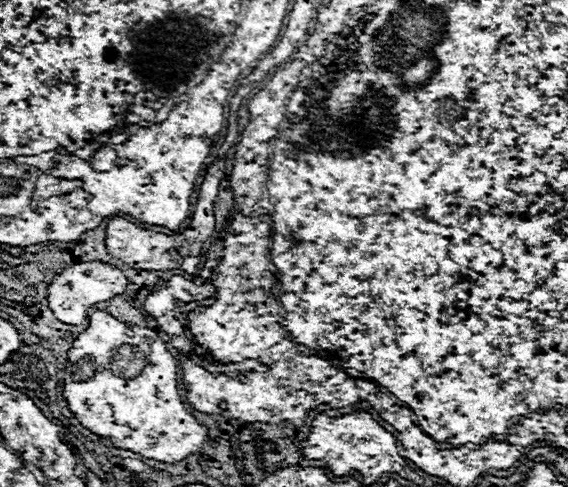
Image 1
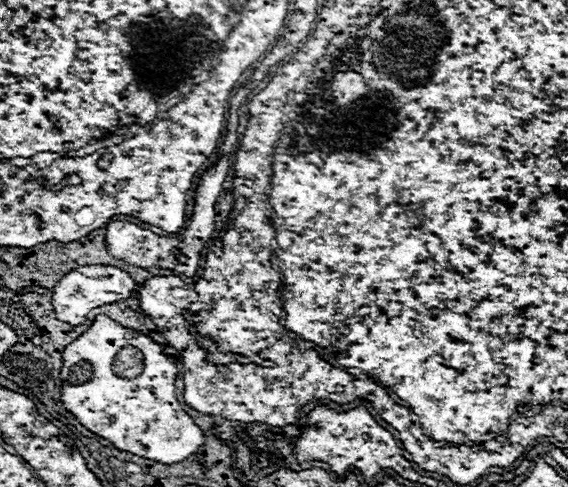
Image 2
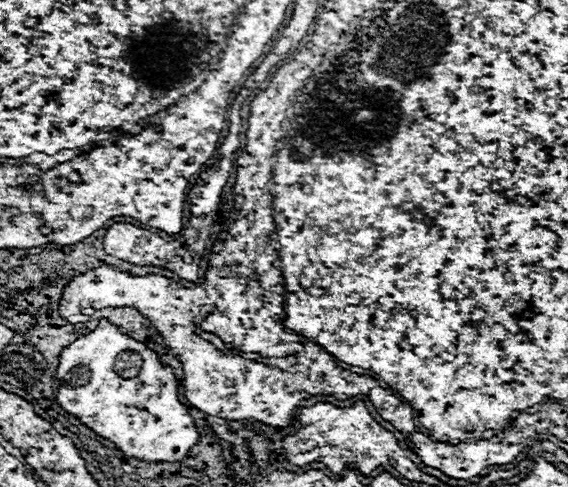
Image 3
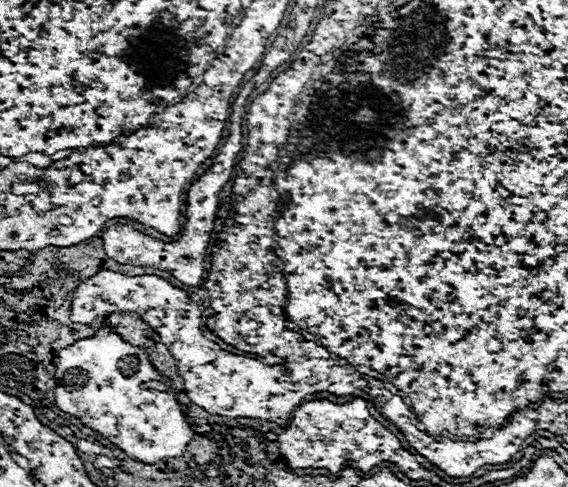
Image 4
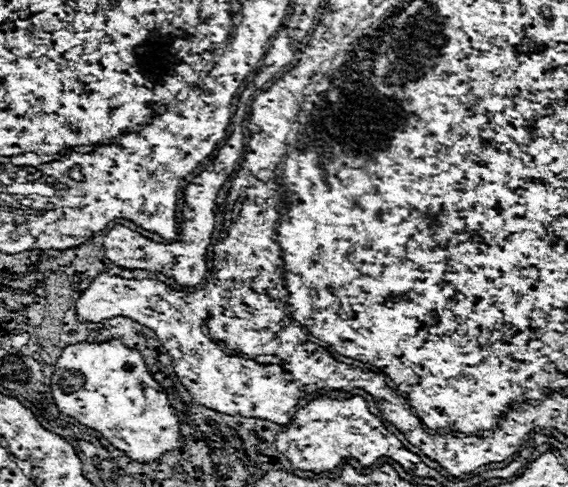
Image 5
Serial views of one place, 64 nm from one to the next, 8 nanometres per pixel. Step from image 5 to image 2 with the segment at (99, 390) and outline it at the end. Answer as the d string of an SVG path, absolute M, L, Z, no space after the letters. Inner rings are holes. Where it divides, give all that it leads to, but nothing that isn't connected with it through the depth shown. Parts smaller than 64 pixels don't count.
M98 314L92 326L64 348L62 360L60 376L64 376L64 382L60 400L64 402L64 408L72 412L82 426L110 440L118 450L162 464L176 464L186 460L204 444L204 432L190 416L186 416L176 398L174 380L178 368L174 360L164 354L164 348L150 336L124 328L112 318ZM128 344L144 354L144 372L132 380L118 378L110 368L118 350Z

